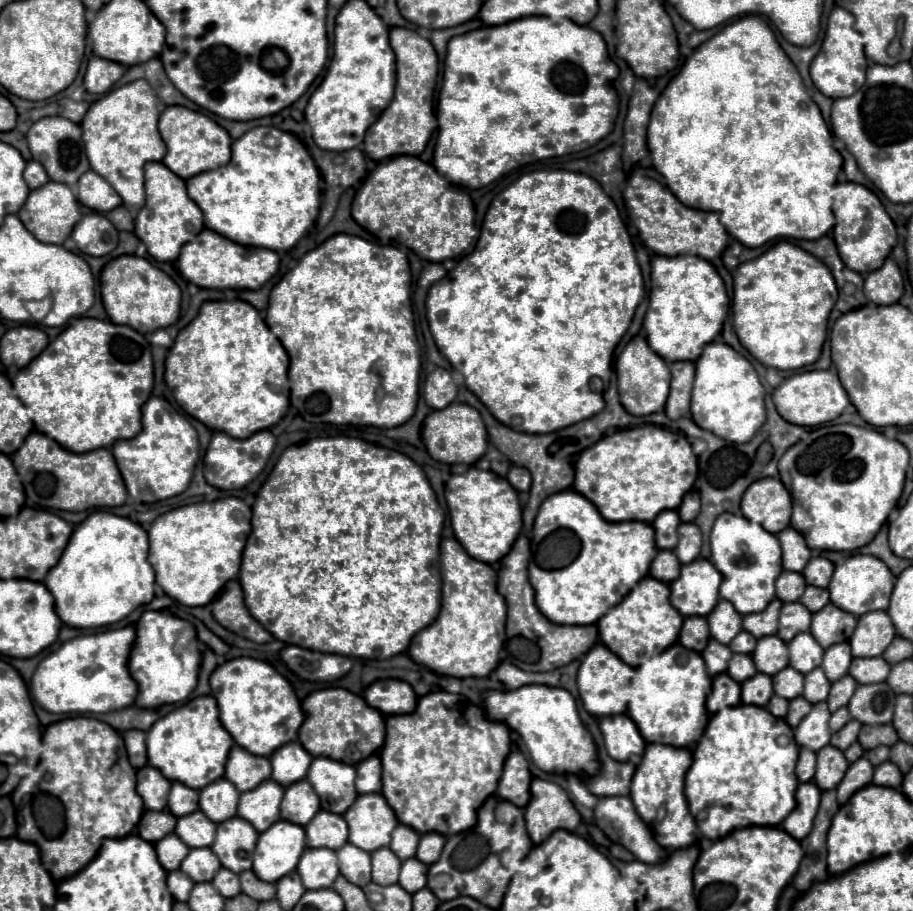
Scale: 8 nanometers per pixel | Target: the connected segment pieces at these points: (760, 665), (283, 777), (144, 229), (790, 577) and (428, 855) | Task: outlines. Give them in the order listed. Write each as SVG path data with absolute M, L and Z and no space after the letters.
M763 636L757 640L757 648L751 654L751 658L759 672L773 676L789 664L787 644L779 640L779 636Z
M299 742L285 744L271 756L271 766L273 766L271 778L283 786L293 784L295 780L303 780L311 760L313 756Z
M163 162L145 164L145 206L135 218L135 236L147 246L147 252L159 260L175 260L181 252L181 246L191 242L203 230L203 214L199 206L189 198L185 180L173 174Z
M783 570L781 576L779 576L779 580L775 582L777 598L781 602L797 602L803 596L805 586L807 586L807 582L803 580L803 576L799 572L787 572L787 570Z
M437 832L423 834L421 842L419 842L419 848L417 848L417 858L427 866L433 864L441 854L443 844L445 844L445 836L439 836Z

